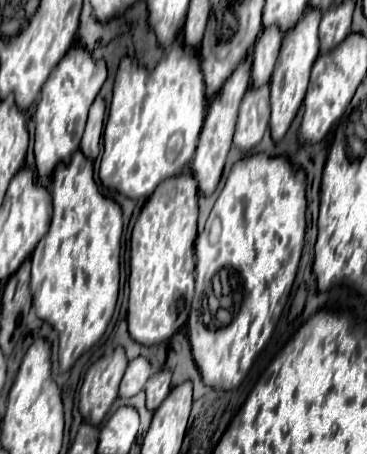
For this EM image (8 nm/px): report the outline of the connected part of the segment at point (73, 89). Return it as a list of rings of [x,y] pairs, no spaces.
[[[81,45],[67,51],[61,63],[53,69],[51,77],[41,89],[41,99],[35,113],[35,163],[39,177],[51,177],[59,163],[69,163],[73,153],[79,149],[89,107],[93,105],[97,93],[107,79],[107,67],[103,61],[95,61]]]

